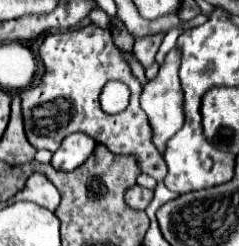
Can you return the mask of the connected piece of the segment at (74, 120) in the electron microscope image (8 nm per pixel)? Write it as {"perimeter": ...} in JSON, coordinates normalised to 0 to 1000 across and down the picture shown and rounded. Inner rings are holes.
{"perimeter":[[[377,98],[301,130],[201,138],[159,220],[184,260],[167,341],[84,382],[117,577],[142,602],[192,602],[209,618],[234,618],[276,553],[343,537],[393,561],[402,585],[435,585],[485,634],[561,634],[577,683],[603,707],[628,707],[653,732],[686,732],[695,667],[636,577],[628,496],[577,423],[594,350],[561,317],[544,260],[527,252],[510,211],[477,187],[460,122],[393,114],[393,98]],[[452,325],[502,325],[536,341],[536,358],[552,358],[544,431],[510,463],[435,463],[418,447],[410,390]]]}

